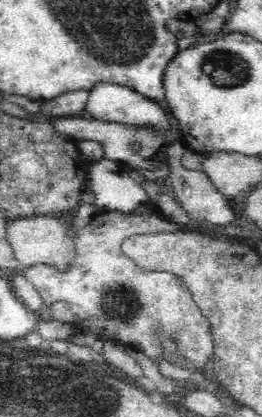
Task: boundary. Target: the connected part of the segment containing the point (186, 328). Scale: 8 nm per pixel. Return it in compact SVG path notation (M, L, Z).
M98 213L89 225L76 231L73 238L77 257L68 270L38 264L20 272L34 285L45 306L64 301L75 315L75 330L86 328L101 340L113 340L142 352L152 362L167 361L160 335L173 341L184 358L181 367L205 372L213 356L210 322L203 316L184 282L173 273L152 272L140 268L122 251L124 240L144 233L176 233L179 223L166 221L162 213Z

